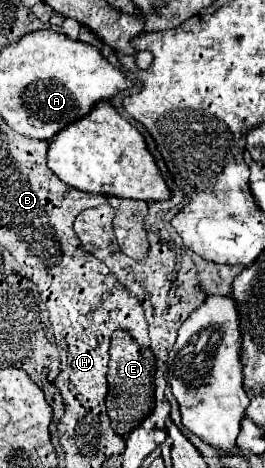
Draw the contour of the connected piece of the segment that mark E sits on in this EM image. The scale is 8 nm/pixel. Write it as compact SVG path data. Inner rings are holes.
M114 332L110 342L110 364L108 364L108 394L106 394L106 412L110 416L112 428L124 440L128 434L138 428L154 410L154 372L156 358L154 354L136 344L128 332Z

